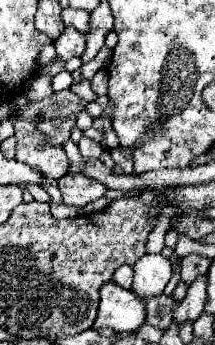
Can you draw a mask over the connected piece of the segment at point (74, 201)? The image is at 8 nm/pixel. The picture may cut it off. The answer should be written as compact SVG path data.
M67 173L59 179L59 189L65 205L83 207L89 201L95 201L105 195L107 187L95 179L89 179L81 173Z

